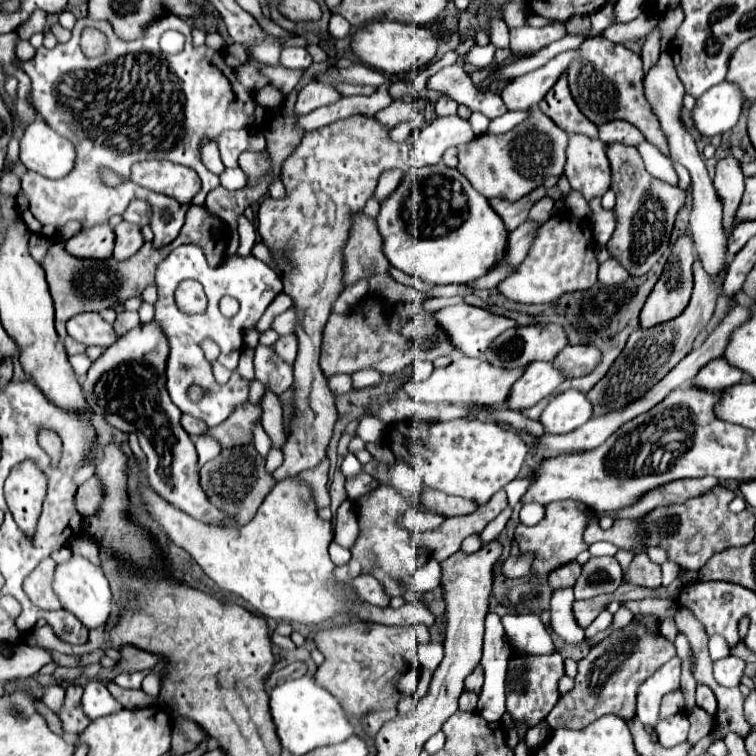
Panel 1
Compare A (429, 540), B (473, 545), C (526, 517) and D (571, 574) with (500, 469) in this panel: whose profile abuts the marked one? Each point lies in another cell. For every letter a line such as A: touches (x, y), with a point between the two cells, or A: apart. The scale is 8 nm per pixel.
A: touches (491, 497)
B: apart
C: apart
D: apart

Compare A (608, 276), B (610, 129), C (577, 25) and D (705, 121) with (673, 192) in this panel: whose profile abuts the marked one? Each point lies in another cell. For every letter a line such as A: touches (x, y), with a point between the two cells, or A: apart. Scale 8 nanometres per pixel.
A: touches (621, 265)
B: touches (622, 143)
C: apart
D: apart

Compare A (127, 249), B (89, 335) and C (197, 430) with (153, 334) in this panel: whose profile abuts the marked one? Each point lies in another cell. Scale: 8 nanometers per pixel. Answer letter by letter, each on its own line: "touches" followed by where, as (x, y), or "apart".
A: apart
B: touches (111, 343)
C: touches (184, 429)

